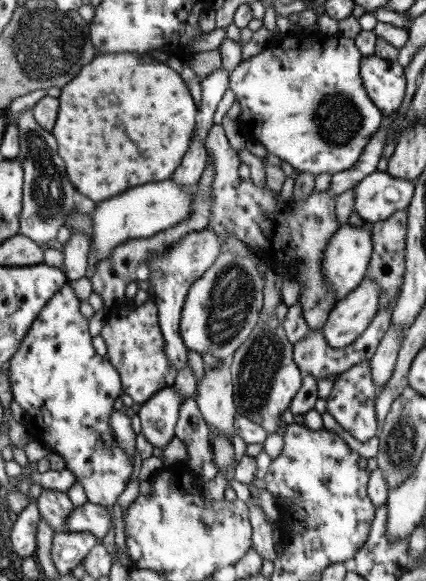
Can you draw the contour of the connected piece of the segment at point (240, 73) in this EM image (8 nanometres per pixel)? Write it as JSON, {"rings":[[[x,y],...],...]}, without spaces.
{"rings":[[[285,37],[277,47],[269,47],[247,60],[241,60],[228,75],[228,88],[241,107],[235,119],[241,135],[247,140],[258,141],[267,153],[289,163],[299,173],[312,173],[315,177],[319,173],[333,175],[348,168],[357,161],[383,116],[362,86],[359,75],[361,57],[354,41],[347,37],[331,37],[297,49],[295,39]]]}

